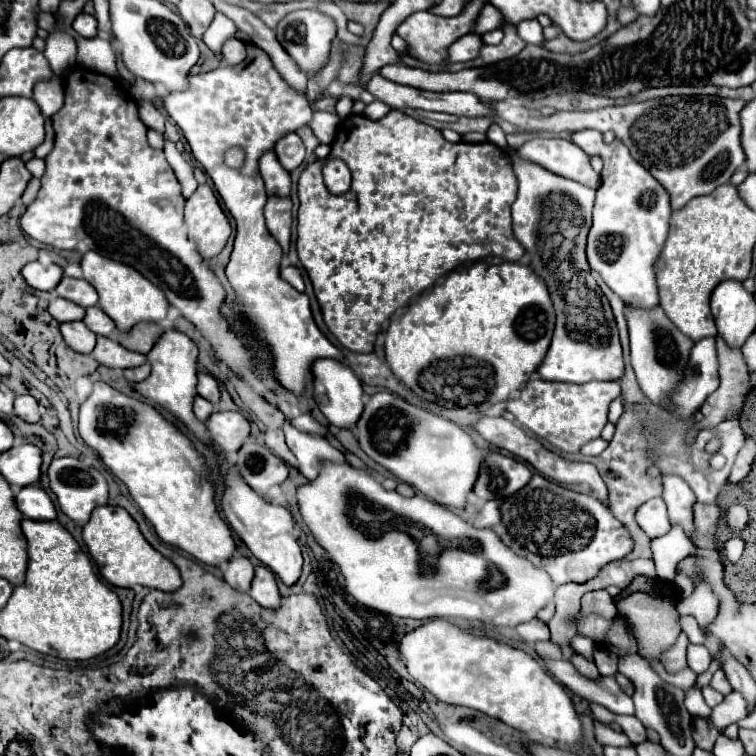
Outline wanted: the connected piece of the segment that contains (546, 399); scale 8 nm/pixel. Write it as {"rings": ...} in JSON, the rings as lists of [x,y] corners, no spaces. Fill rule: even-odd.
{"rings":[[[531,379],[517,399],[507,401],[507,411],[511,411],[523,427],[533,431],[537,437],[549,441],[557,449],[567,453],[579,453],[585,443],[601,435],[607,423],[609,405],[619,395],[619,381],[593,381],[585,385],[575,385]]]}

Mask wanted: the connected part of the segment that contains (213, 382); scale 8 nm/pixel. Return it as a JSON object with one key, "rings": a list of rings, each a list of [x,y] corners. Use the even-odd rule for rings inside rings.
{"rings":[[[199,373],[199,383],[197,383],[197,389],[199,389],[199,395],[205,397],[207,401],[211,403],[217,403],[221,393],[219,393],[219,383],[215,377],[207,375],[207,373]]]}

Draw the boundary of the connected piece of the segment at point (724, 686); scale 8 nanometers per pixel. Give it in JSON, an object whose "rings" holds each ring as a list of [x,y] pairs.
{"rings":[[[717,669],[715,673],[713,673],[713,679],[711,679],[711,687],[715,689],[715,691],[719,691],[719,693],[723,693],[723,695],[729,695],[733,689],[731,689],[731,685],[729,685],[729,681],[727,681],[727,677],[725,677],[725,673],[721,671],[721,669]]]}

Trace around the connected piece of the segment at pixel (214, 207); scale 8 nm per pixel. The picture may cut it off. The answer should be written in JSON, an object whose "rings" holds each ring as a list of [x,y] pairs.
{"rings":[[[199,185],[185,203],[187,235],[197,245],[203,259],[219,255],[231,235],[231,225],[223,213],[213,189]]]}

